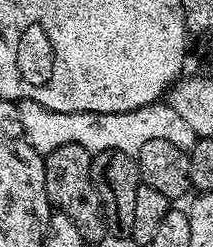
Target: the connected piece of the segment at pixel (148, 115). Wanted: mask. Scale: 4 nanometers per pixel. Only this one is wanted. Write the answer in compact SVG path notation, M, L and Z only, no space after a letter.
M20 101L18 106L25 139L38 153L44 155L57 151L57 147L65 147L65 143L77 143L93 155L110 149L135 155L153 139L165 139L173 143L173 147L190 151L197 140L193 127L189 127L189 123L185 123L185 119L173 111L170 103L146 105L120 113L62 113L32 101Z

